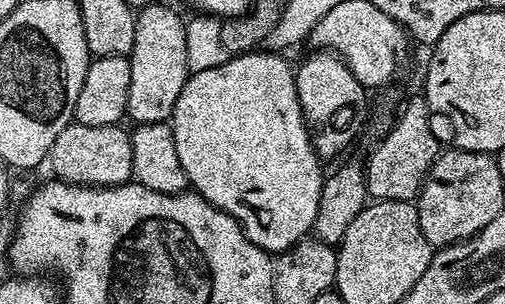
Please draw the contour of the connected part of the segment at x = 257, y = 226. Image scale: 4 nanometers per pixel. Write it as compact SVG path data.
M252 50L242 54L232 55L221 66L213 66L213 70L201 70L188 75L185 86L178 96L171 111L170 126L173 130L173 142L177 146L177 158L181 158L181 167L185 169L188 185L199 195L204 196L210 204L217 206L225 214L239 221L241 230L259 248L268 254L289 252L293 245L298 244L314 229L317 218L317 206L321 202L321 190L325 179L324 173L319 173L321 161L311 145L311 135L307 133L307 124L303 121L303 111L297 98L295 85L295 68L286 60L286 55L276 54L270 50Z

